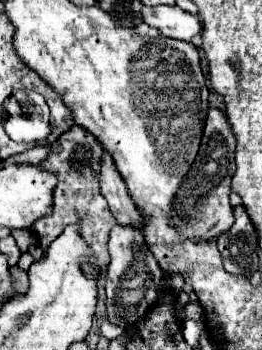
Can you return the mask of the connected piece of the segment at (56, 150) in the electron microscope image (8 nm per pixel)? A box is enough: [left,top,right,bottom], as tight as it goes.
[32,125,116,277]

